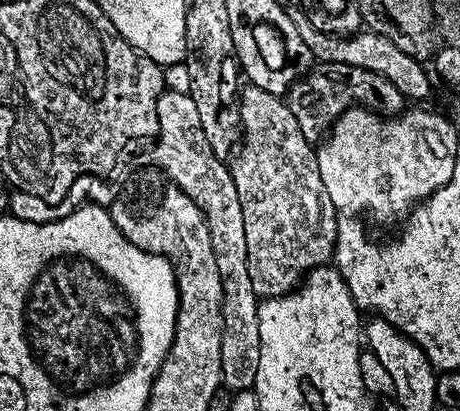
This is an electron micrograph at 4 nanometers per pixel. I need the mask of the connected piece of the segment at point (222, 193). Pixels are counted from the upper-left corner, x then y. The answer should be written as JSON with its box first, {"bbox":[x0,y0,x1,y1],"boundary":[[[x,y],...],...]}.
{"bbox":[157,91,261,393],"boundary":[[[164,91],[157,102],[157,116],[160,118],[161,164],[167,167],[174,187],[181,188],[200,210],[209,226],[209,242],[213,242],[213,258],[217,258],[217,270],[223,275],[223,337],[221,338],[221,374],[222,387],[232,393],[254,389],[257,378],[257,366],[261,362],[261,334],[259,333],[260,297],[249,282],[249,258],[245,246],[245,218],[241,210],[241,198],[237,198],[237,186],[231,177],[230,167],[224,157],[213,154],[205,130],[201,130],[201,118],[197,115],[197,105],[186,91]]]}

